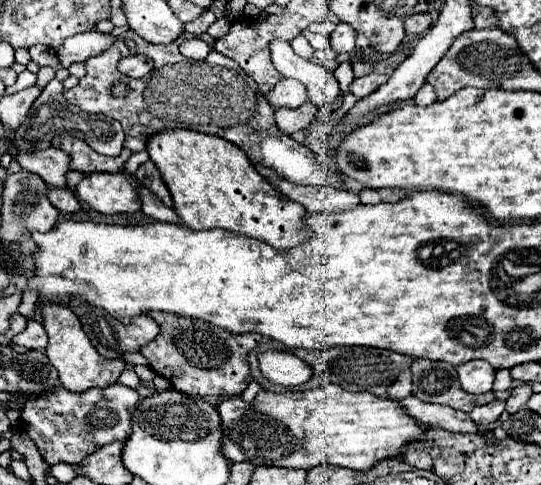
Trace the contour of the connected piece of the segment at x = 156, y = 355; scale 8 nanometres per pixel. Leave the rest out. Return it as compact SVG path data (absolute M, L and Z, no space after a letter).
M152 311L150 317L160 325L160 335L140 353L148 359L150 367L154 367L158 375L166 377L174 385L176 391L192 397L228 399L240 395L248 387L248 383L252 383L248 353L258 345L260 335L232 335L210 323L184 319L160 311Z

